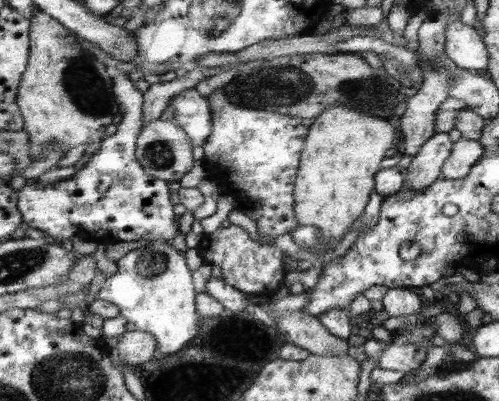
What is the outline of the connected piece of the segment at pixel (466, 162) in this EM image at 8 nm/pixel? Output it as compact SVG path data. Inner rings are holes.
M460 138L452 145L450 157L442 165L442 179L466 178L483 152L477 140Z

